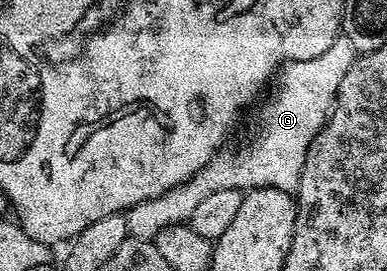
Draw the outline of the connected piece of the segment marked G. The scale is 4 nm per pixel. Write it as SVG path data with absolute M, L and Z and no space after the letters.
M340 34L332 42L332 46L316 58L287 60L276 73L276 83L273 85L274 93L271 94L270 101L262 108L262 121L259 122L258 133L251 138L250 145L247 148L238 148L235 152L226 152L227 150L215 152L214 157L187 184L178 184L174 189L151 200L140 202L136 208L129 209L126 223L127 233L134 233L142 240L152 242L156 238L156 234L160 234L160 230L164 230L164 226L187 223L193 208L199 205L200 200L216 190L275 188L291 194L297 193L300 174L304 170L304 158L308 154L312 138L316 138L316 134L326 125L326 118L329 116L331 108L334 107L334 99L340 90L340 82L344 82L344 74L348 74L348 66L352 66L355 58L356 53L352 42L345 34Z

